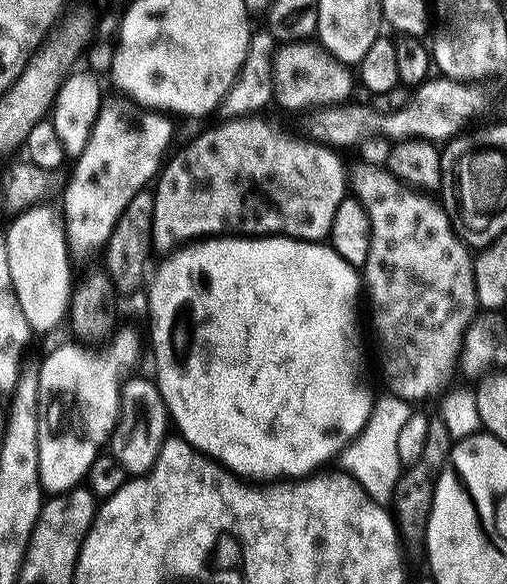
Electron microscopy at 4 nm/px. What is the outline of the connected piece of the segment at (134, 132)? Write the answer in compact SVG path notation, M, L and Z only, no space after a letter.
M112 93L101 102L86 149L75 156L76 168L64 187L62 212L69 251L103 248L130 199L159 176L172 143L168 119L167 114L141 107L120 93Z

